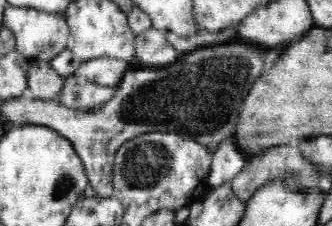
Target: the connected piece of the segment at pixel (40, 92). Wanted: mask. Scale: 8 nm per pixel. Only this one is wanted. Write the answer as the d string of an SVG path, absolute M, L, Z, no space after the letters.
M31 60L28 63L28 75L26 75L26 88L38 100L52 100L60 91L61 76L51 66L50 62Z

